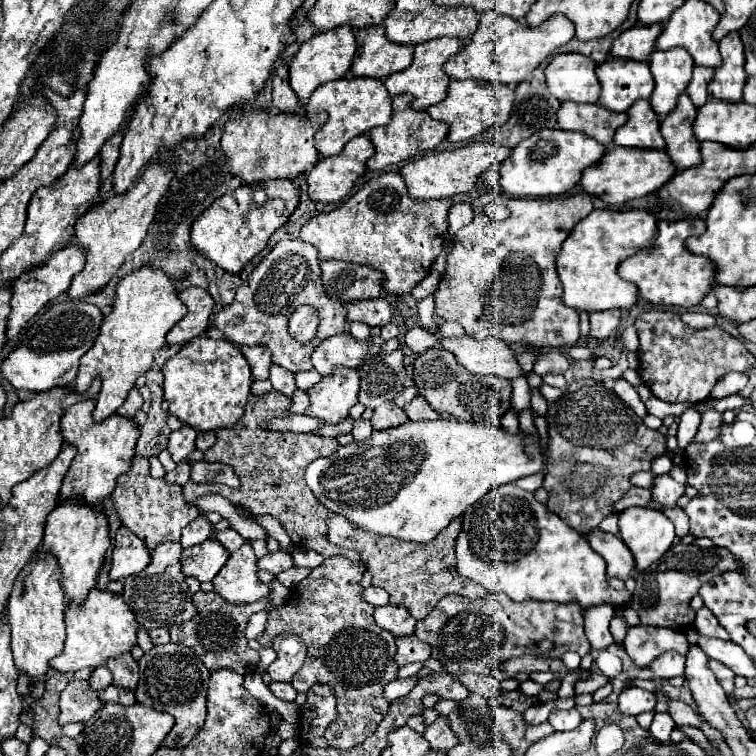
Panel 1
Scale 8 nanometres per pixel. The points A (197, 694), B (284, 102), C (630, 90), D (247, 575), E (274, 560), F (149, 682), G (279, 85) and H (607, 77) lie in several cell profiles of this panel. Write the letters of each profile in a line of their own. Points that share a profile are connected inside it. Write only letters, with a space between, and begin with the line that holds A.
A F
B G
C H
D
E

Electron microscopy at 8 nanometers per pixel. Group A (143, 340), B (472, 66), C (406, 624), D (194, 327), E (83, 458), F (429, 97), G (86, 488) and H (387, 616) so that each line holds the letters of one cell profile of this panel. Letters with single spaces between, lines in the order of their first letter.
A
B
C H
D
E G
F

